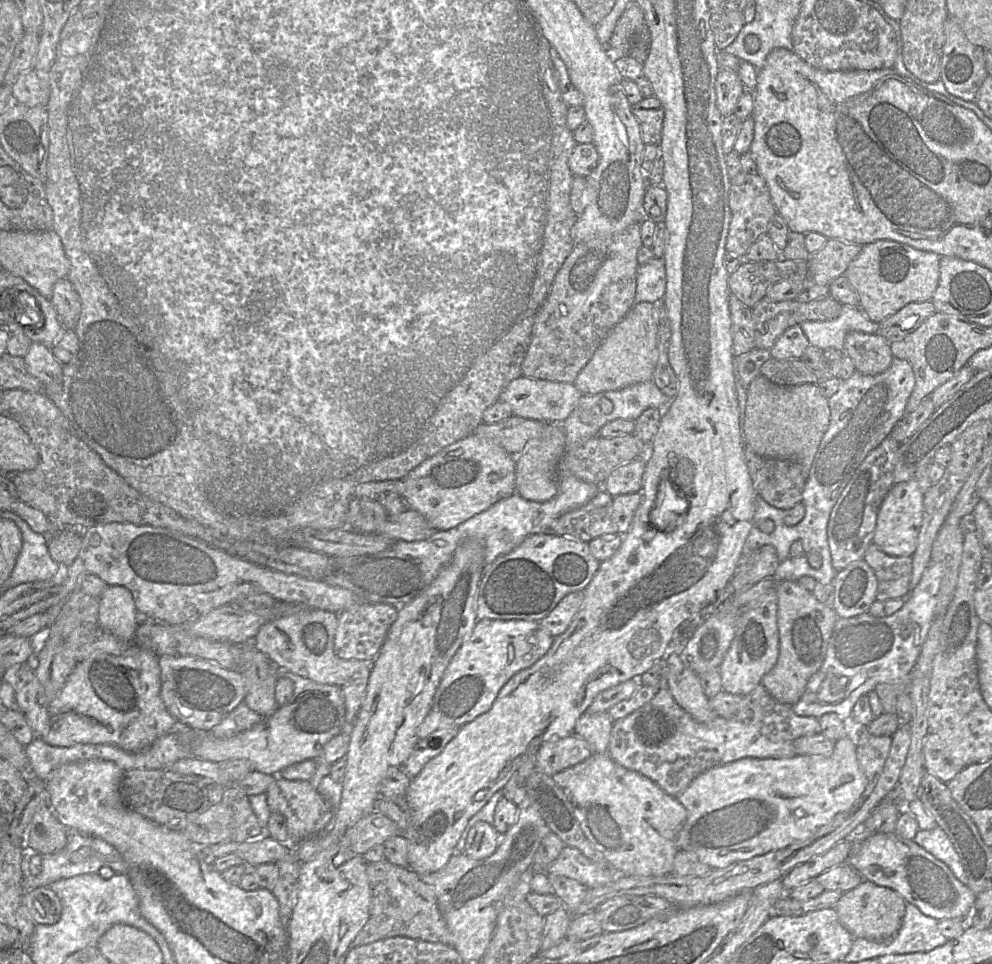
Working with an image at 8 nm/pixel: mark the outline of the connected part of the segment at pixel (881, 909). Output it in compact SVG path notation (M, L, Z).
M864 880L856 888L843 893L834 909L840 924L854 939L864 938L877 943L889 943L902 926L906 901L892 889Z

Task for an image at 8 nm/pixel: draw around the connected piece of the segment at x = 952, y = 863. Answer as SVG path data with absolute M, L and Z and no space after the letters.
M939 826L931 830L919 829L913 841L946 864L957 880L964 885L967 884L967 876L959 856L951 841Z

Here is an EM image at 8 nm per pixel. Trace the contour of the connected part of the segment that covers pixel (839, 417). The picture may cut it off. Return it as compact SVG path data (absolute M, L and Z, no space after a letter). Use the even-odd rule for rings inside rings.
M893 357L888 369L877 375L865 375L856 370L850 378L842 381L838 391L829 397L830 422L802 493L802 503L805 507L803 519L795 526L787 526L784 522L786 510L776 508L757 497L744 554L764 545L773 546L780 561L774 575L775 584L785 580L798 581L803 576L811 576L823 585L832 585L837 571L832 565L827 537L831 511L856 469L868 454L890 435L895 424L905 414L905 407L914 385L915 376L911 365L897 357ZM796 540L803 543L803 555L791 557L790 547ZM812 553L818 553L822 558L822 564L817 569L812 567L808 560Z

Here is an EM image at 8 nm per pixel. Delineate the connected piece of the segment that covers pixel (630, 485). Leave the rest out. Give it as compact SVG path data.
M645 456L622 464L610 473L603 483L602 490L612 497L640 492L645 466Z

